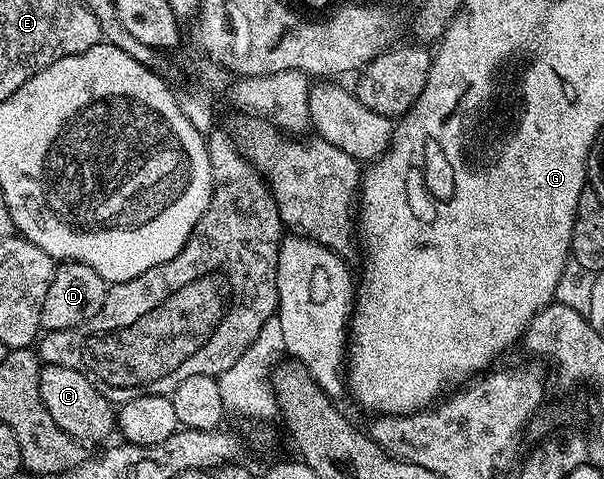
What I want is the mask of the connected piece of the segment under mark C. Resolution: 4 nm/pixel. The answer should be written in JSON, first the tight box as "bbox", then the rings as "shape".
{"bbox":[39,365,116,441],"shape":[[[43,365],[39,370],[39,390],[45,411],[53,415],[53,423],[57,423],[57,427],[61,427],[61,431],[68,433],[74,441],[103,441],[111,432],[116,432],[116,406],[101,395],[89,379],[85,379],[81,371],[60,365]]]}

